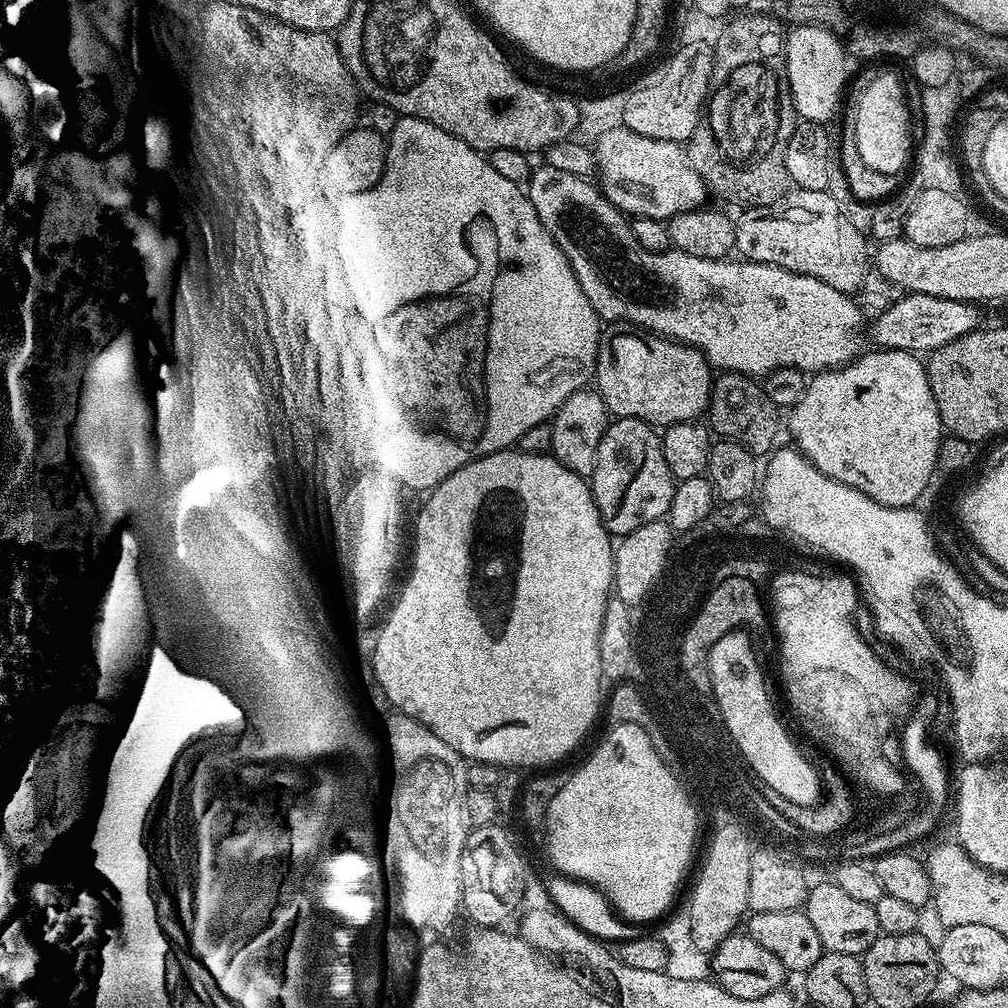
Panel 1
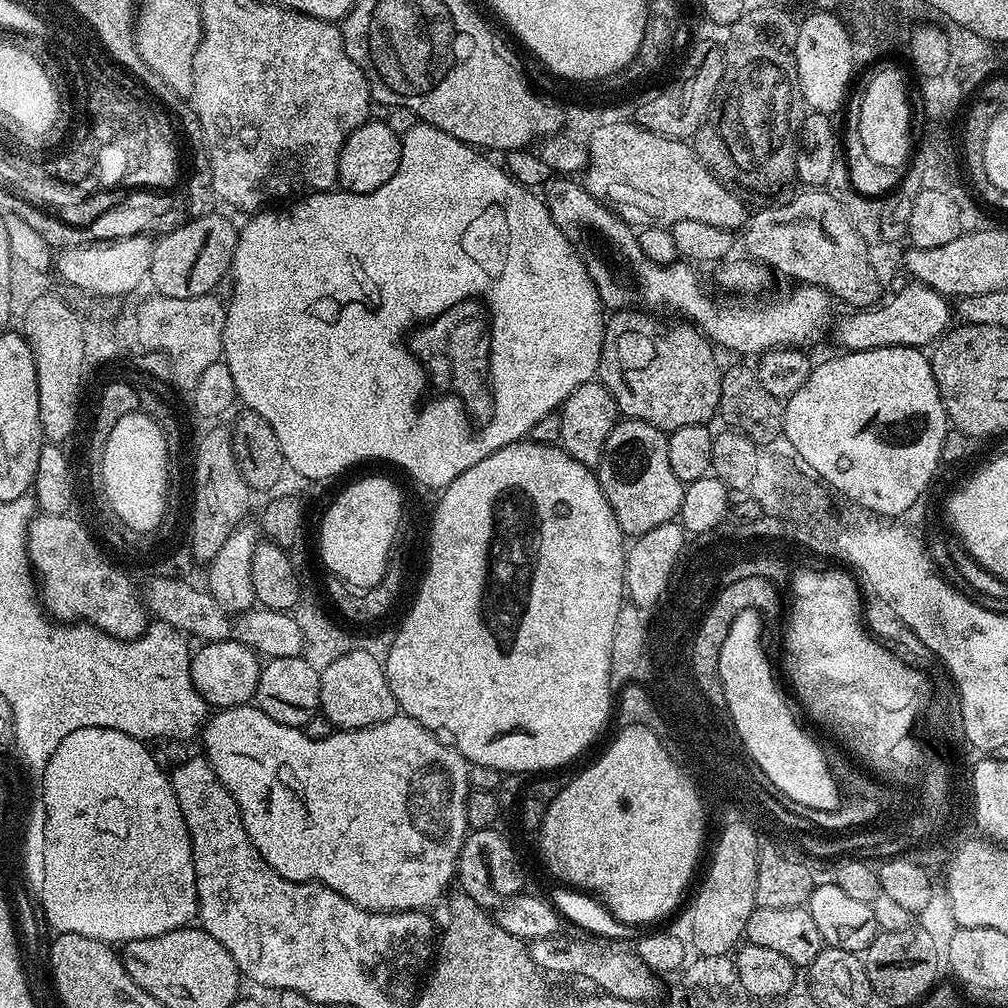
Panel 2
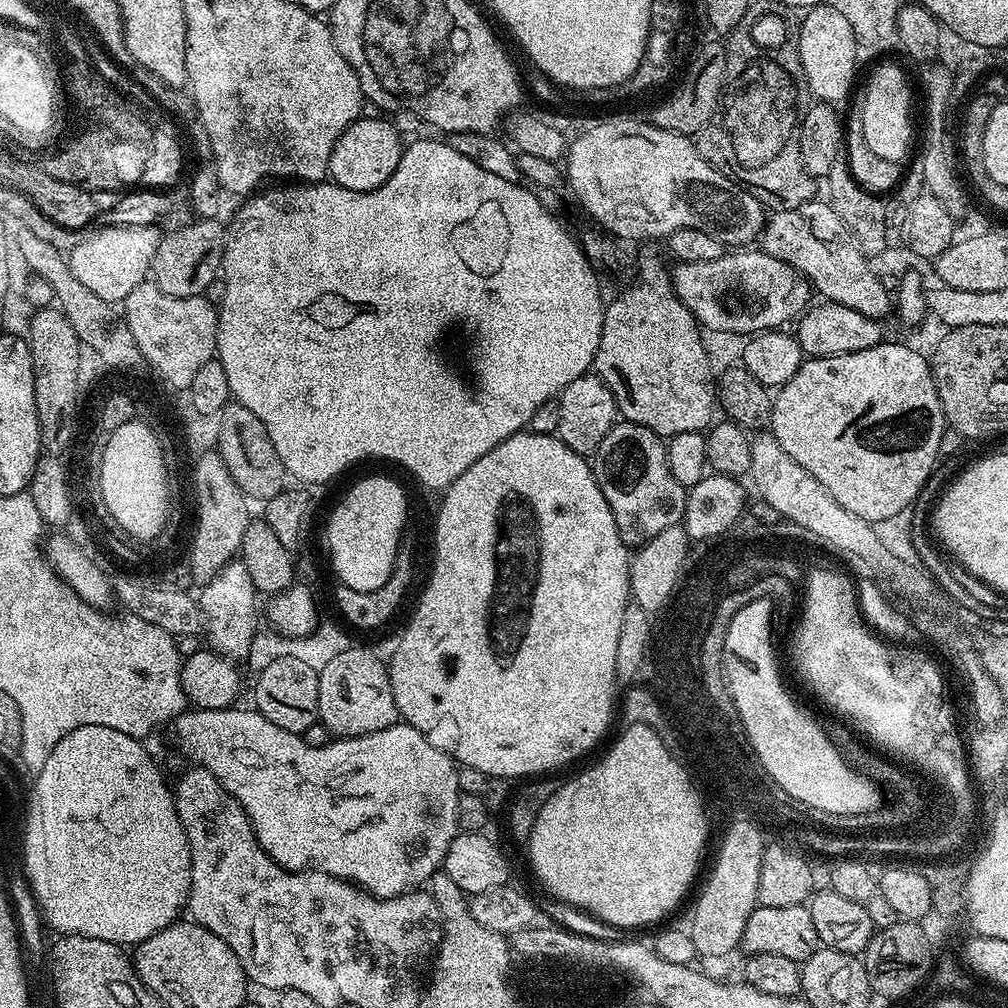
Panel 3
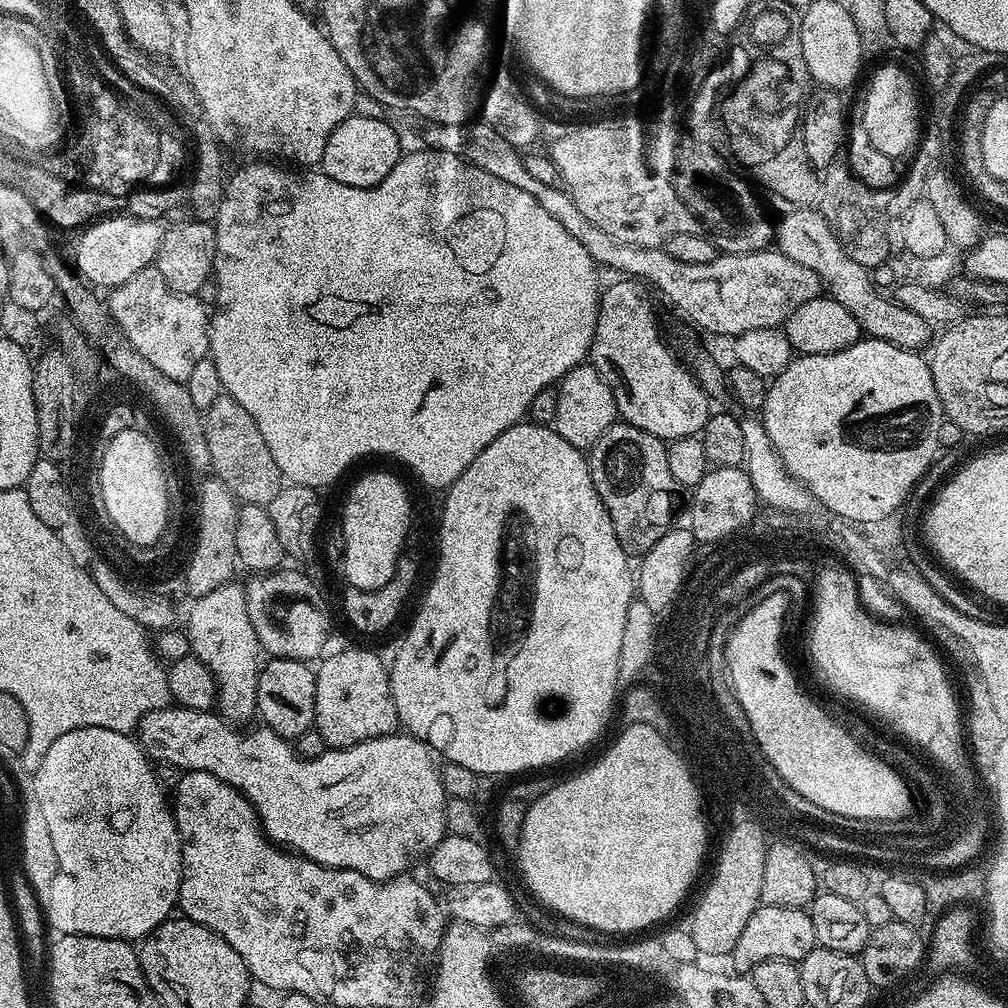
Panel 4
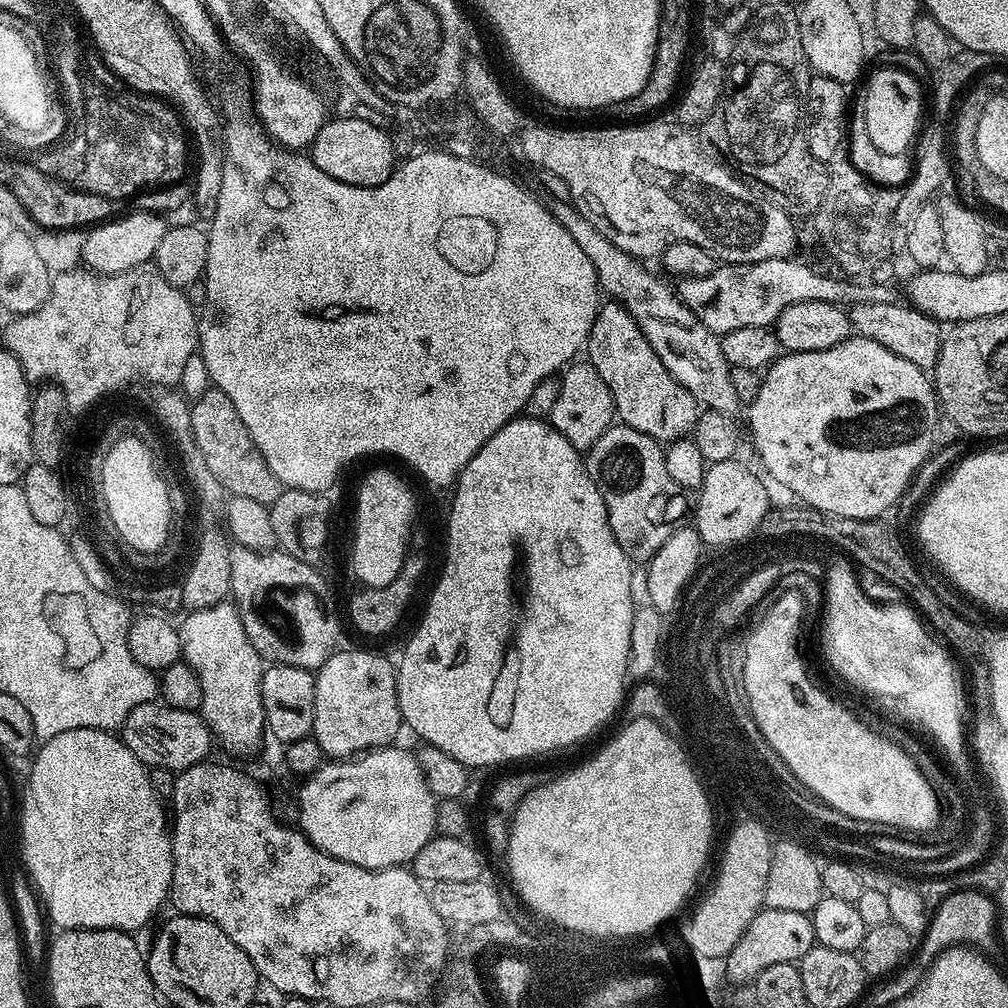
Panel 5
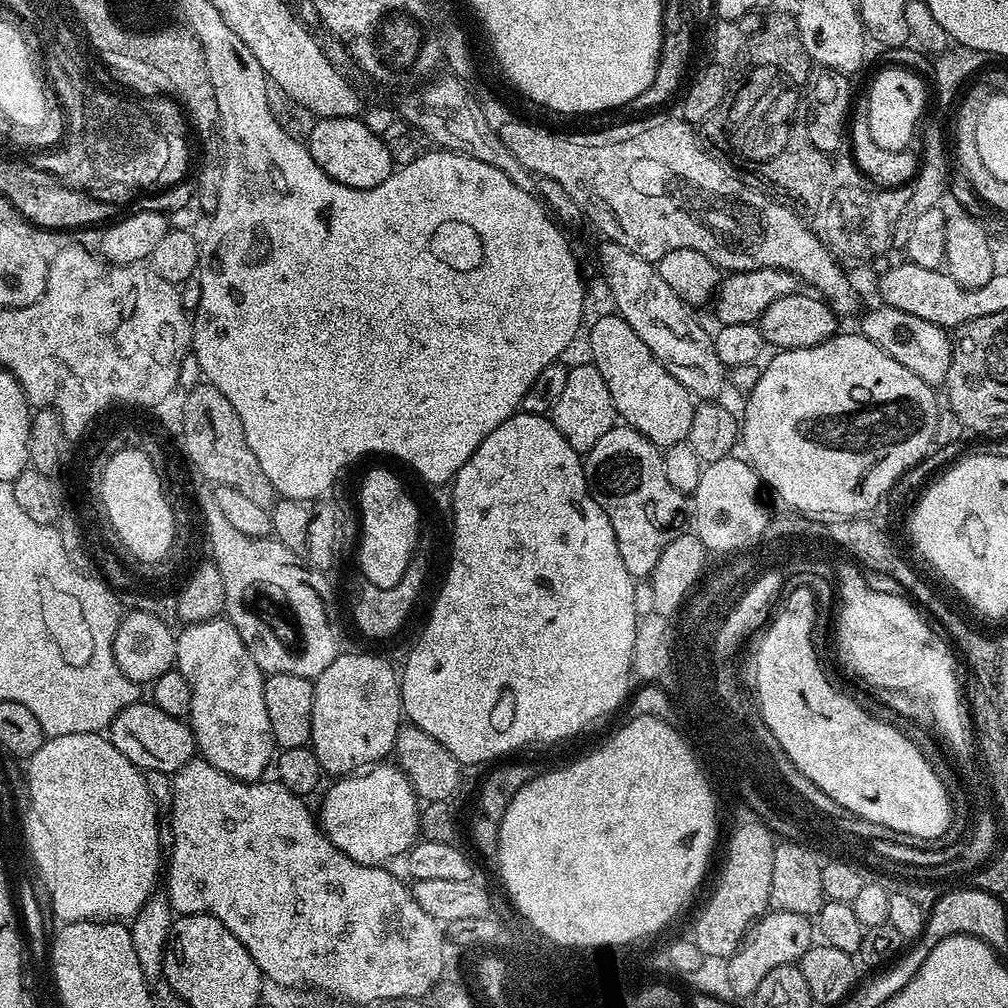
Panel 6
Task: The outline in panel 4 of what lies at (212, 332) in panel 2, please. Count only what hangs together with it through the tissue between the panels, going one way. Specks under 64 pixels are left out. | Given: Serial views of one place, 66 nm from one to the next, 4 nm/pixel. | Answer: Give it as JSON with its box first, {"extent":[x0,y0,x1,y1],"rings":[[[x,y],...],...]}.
{"extent":[115,271,209,380],"rings":[[[154,271],[136,276],[128,288],[116,293],[115,311],[137,348],[147,353],[148,358],[155,360],[169,376],[188,380],[194,366],[208,356],[209,309],[199,295],[172,296]]]}

